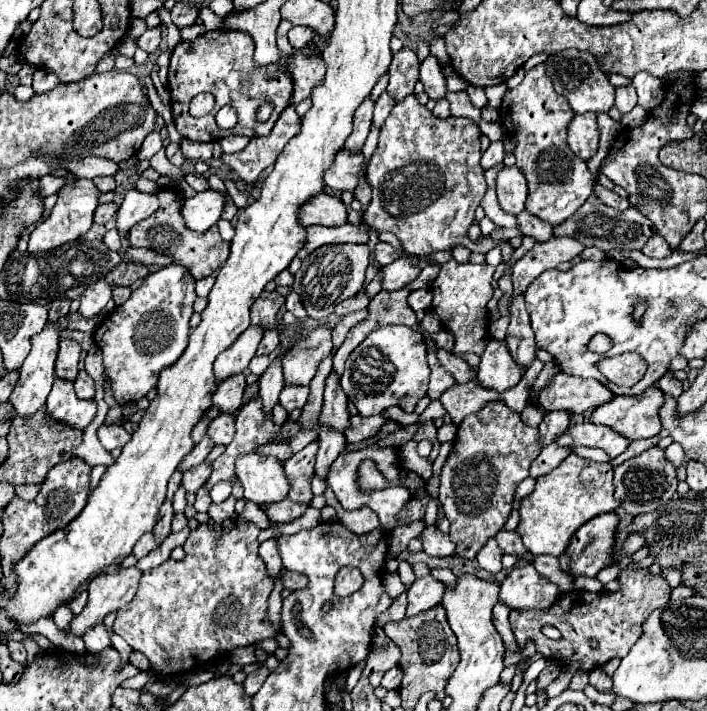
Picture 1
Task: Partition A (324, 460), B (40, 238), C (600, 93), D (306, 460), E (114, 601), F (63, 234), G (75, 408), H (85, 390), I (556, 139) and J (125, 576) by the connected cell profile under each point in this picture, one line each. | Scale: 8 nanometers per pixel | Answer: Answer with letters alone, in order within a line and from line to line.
A
B F
C
D
E J
G
H
I

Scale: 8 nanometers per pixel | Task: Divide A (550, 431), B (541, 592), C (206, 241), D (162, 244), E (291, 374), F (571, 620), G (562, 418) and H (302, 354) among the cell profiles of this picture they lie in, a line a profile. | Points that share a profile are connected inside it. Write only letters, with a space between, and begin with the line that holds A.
A G
B
C D
E H
F

